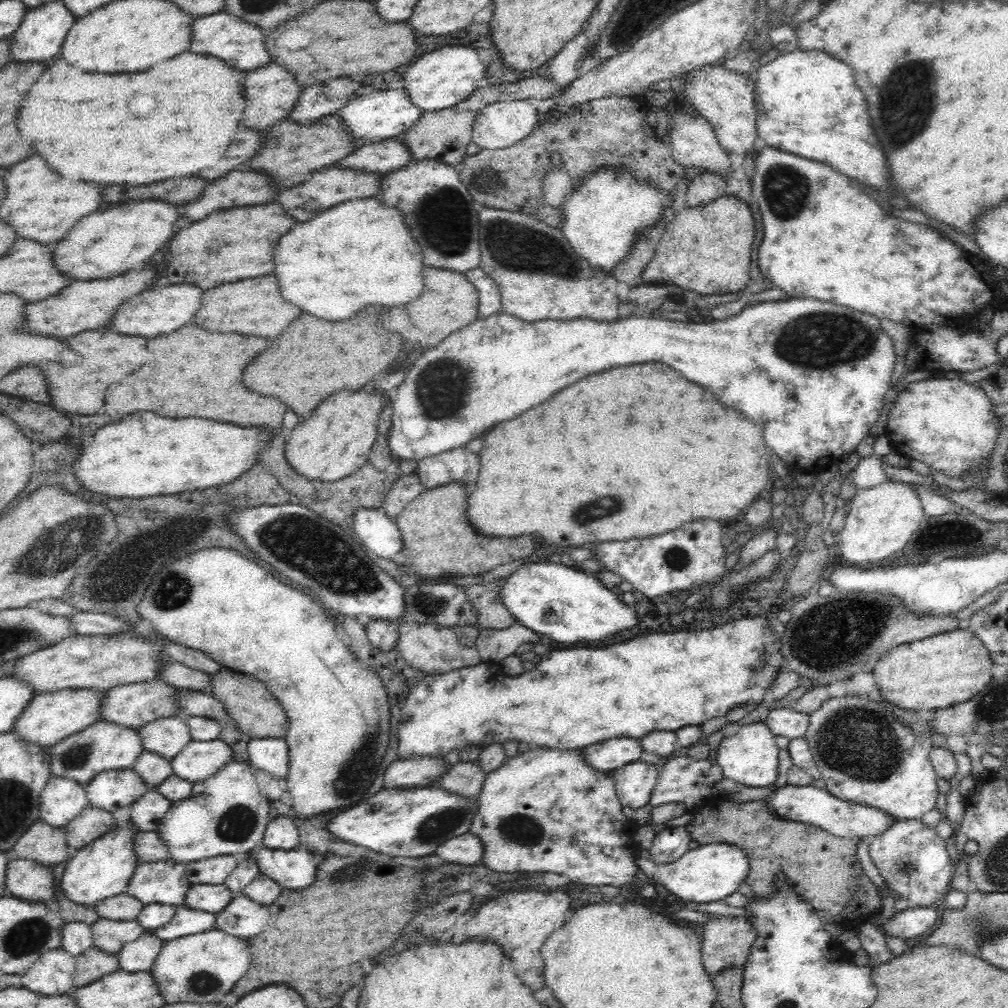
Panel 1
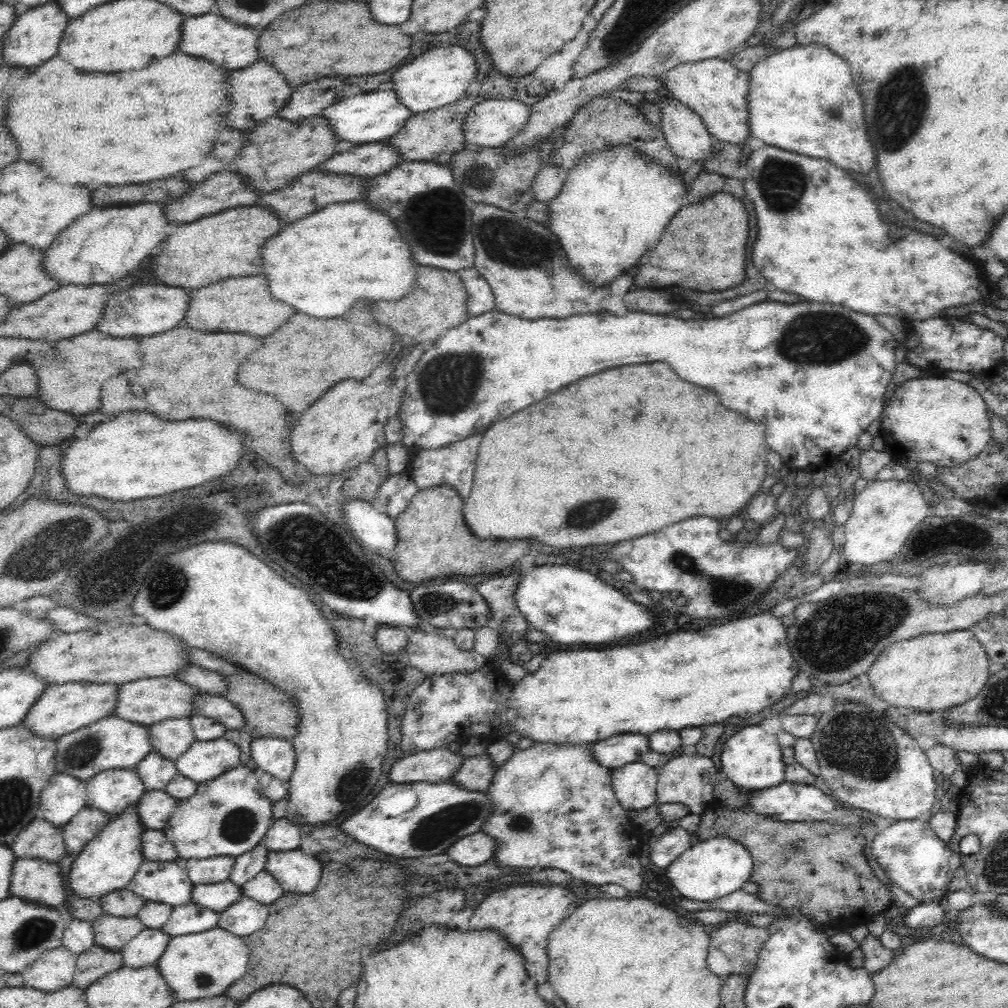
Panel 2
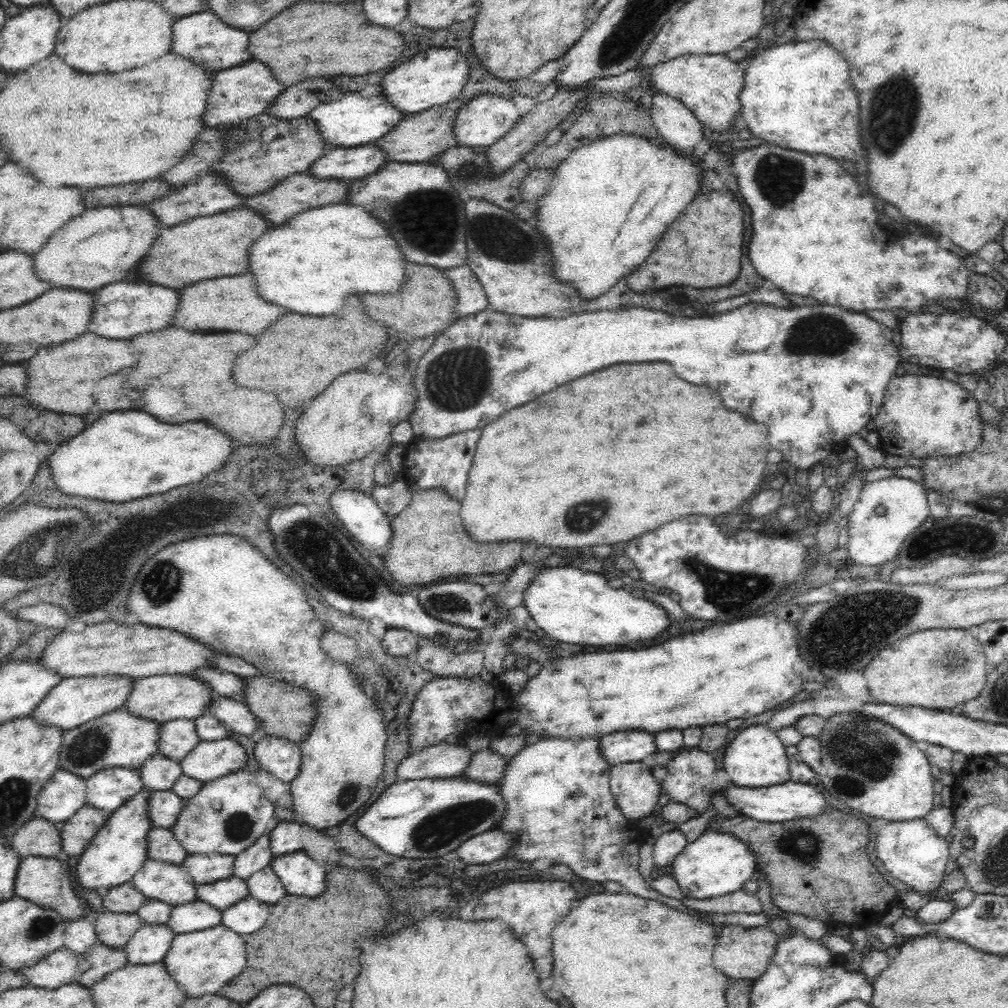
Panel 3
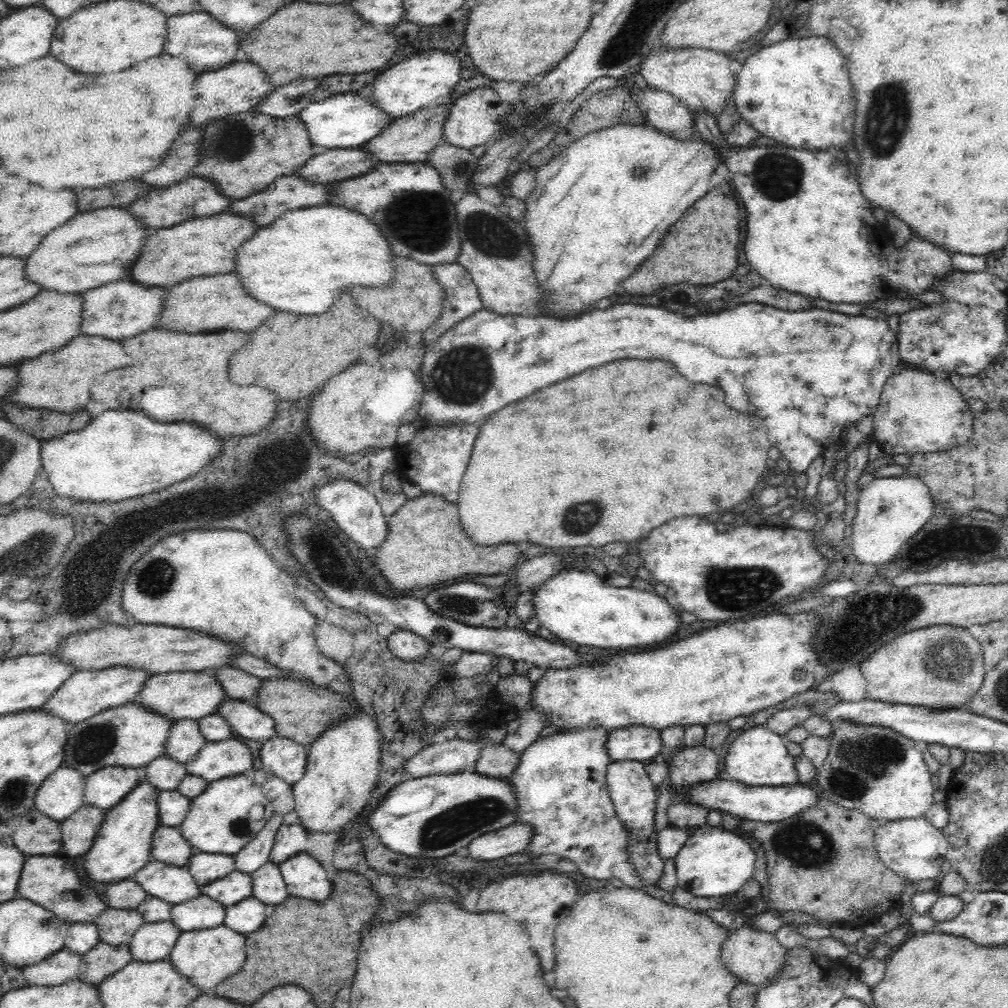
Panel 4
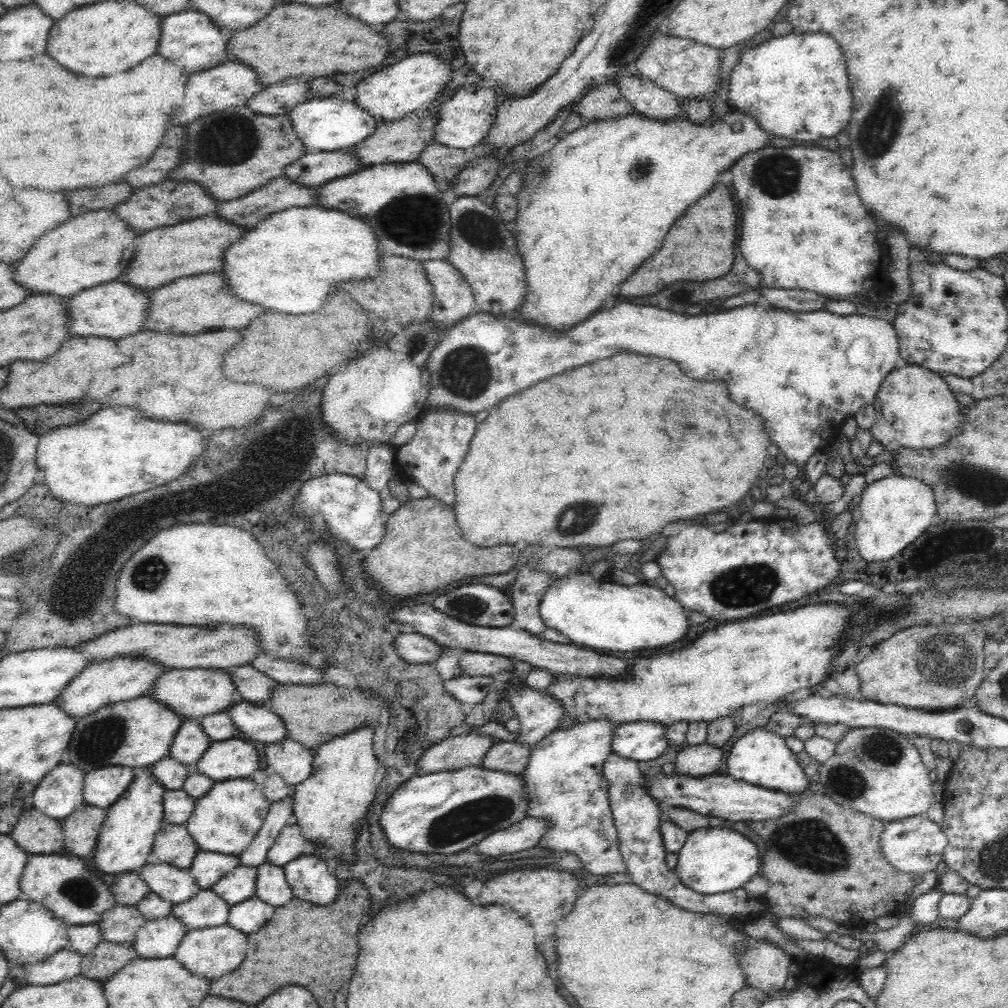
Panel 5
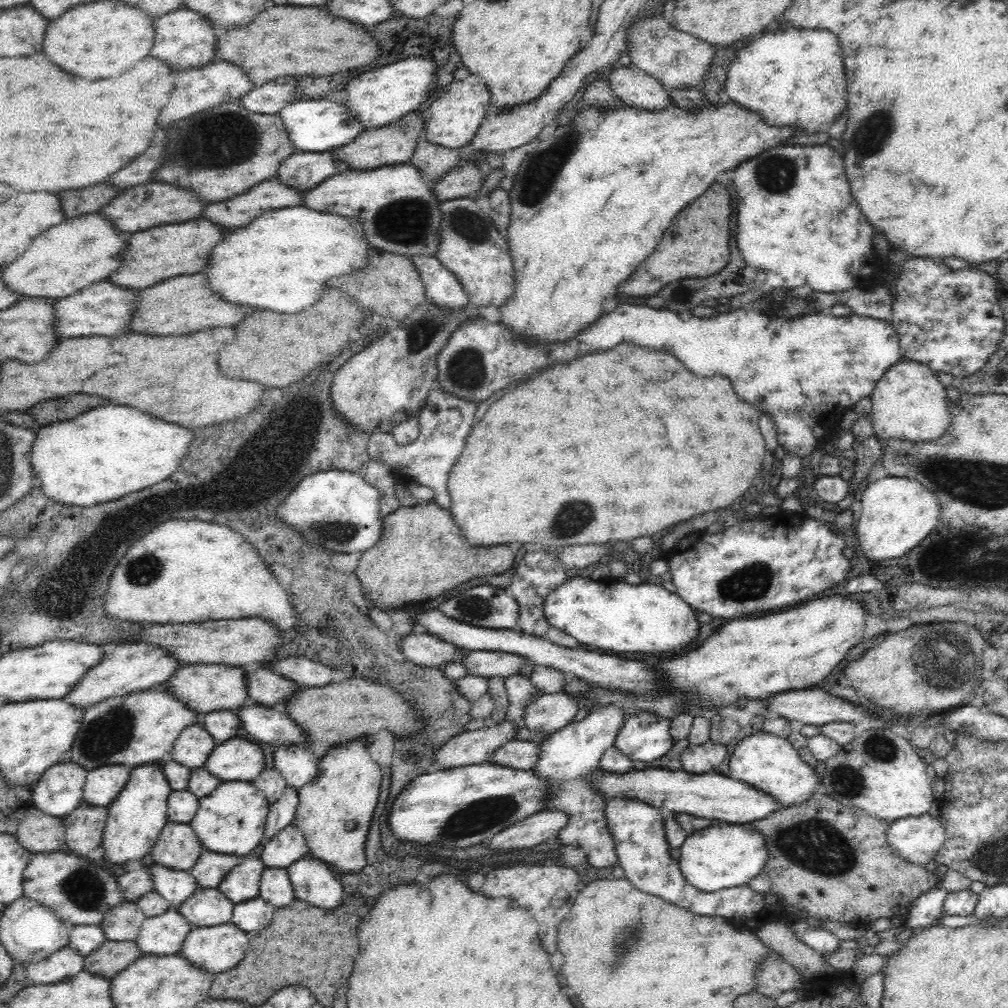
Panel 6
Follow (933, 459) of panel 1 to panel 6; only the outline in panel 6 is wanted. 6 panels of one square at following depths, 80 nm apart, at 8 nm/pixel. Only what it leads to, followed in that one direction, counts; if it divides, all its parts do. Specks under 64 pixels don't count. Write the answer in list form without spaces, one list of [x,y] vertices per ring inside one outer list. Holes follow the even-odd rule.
[[[900,360],[894,364],[876,383],[870,401],[873,406],[871,415],[873,435],[883,442],[892,439],[914,443],[932,442],[938,440],[948,430],[952,422],[952,417],[947,411],[950,400],[946,394],[946,387],[942,385],[936,373],[916,361]]]

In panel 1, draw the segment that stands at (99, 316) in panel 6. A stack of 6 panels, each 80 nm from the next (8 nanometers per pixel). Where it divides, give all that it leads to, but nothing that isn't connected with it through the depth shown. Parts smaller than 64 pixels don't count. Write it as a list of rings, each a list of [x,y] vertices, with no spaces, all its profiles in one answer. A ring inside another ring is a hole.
[[[162,282],[156,287],[149,288],[135,299],[130,299],[115,312],[110,325],[116,332],[128,336],[144,336],[156,338],[167,335],[186,324],[192,324],[203,303],[204,290],[196,285],[184,282],[182,284],[167,284]]]

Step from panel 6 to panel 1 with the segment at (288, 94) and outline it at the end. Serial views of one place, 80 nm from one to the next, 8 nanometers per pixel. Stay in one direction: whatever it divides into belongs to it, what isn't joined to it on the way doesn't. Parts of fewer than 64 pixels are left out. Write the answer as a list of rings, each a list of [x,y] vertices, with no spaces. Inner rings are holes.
[[[338,78],[326,84],[303,88],[302,96],[299,96],[289,119],[308,124],[328,115],[336,115],[348,104],[348,100],[352,100],[358,94],[360,86],[360,82],[352,82],[350,78]]]

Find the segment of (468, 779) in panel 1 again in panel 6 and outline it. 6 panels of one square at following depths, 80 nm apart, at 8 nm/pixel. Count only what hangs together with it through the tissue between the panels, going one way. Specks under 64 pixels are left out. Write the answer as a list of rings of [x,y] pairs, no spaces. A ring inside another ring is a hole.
[[[511,739],[490,756],[489,762],[513,770],[532,771],[538,760],[538,754],[538,744]]]

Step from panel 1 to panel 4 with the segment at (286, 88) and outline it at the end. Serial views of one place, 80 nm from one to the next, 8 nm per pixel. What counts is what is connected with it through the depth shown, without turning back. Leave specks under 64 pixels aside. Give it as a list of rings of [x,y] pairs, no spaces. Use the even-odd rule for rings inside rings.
[[[244,60],[201,74],[202,76],[198,78],[200,98],[190,120],[194,126],[204,126],[212,120],[232,116],[232,114],[260,113],[259,102],[275,89],[274,85],[266,80],[266,74],[256,64]]]

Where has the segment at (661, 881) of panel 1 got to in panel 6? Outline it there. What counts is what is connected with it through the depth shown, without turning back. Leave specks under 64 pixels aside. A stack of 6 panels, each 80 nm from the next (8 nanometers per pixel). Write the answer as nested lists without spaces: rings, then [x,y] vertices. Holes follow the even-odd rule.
[[[724,824],[710,826],[686,837],[680,848],[680,872],[686,882],[702,892],[718,892],[727,888],[747,885],[756,874],[763,871],[768,859],[764,838],[746,826]]]

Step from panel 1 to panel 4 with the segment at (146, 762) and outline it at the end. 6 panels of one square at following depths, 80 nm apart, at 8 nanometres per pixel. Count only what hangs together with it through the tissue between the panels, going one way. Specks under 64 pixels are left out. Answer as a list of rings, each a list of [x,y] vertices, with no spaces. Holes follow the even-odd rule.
[[[160,755],[141,770],[145,781],[158,791],[174,790],[187,776],[182,763],[172,760],[172,757]]]

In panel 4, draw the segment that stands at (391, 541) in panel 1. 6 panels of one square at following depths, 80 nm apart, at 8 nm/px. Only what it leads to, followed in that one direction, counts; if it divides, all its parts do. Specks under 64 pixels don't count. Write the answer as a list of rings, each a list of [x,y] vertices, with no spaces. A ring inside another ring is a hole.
[[[346,479],[333,480],[320,485],[315,490],[315,502],[323,510],[330,512],[330,516],[333,518],[331,521],[333,526],[344,530],[346,536],[350,536],[366,552],[374,553],[386,540],[389,531],[387,525],[388,518],[382,512],[376,497],[367,487],[361,487],[354,481]]]

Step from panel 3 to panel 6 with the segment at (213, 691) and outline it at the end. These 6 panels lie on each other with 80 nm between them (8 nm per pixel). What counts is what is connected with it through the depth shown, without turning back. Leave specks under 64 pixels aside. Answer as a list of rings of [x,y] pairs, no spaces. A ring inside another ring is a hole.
[[[268,668],[244,670],[244,683],[249,703],[272,708],[279,708],[279,703],[299,688],[294,681],[280,677]]]

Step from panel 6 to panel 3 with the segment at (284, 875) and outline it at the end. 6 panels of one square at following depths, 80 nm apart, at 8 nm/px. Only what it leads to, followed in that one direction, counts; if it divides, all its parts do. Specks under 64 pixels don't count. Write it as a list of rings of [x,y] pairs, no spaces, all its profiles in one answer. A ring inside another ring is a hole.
[[[266,865],[262,870],[255,872],[245,880],[245,883],[248,894],[271,906],[287,894],[270,865]]]

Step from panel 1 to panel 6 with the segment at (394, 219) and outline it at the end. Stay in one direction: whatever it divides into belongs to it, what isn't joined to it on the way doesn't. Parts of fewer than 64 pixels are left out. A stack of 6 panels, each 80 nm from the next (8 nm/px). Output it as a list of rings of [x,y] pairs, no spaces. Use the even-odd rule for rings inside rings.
[[[304,205],[281,208],[277,211],[263,212],[247,224],[246,228],[230,230],[230,236],[226,236],[211,250],[210,263],[207,264],[204,273],[214,293],[220,294],[228,302],[276,310],[282,314],[294,314],[316,304],[326,282],[332,276],[336,278],[353,272],[358,274],[365,269],[370,262],[370,251],[373,250],[369,244],[362,227],[352,224],[344,216],[310,210]]]

